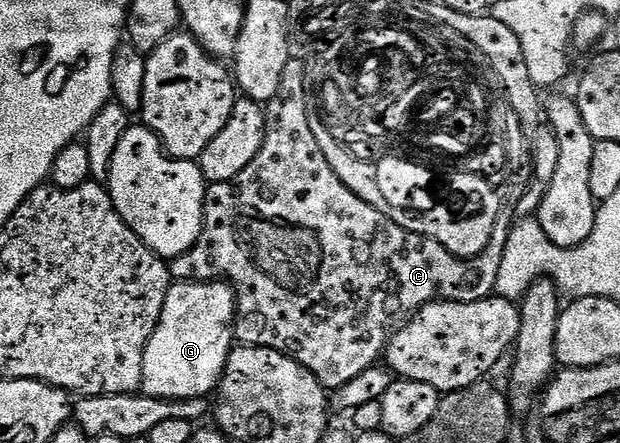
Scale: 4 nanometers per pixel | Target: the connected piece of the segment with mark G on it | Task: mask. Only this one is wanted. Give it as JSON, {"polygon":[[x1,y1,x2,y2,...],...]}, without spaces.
{"polygon":[[226,281,175,282,165,296,165,308,159,317,157,328,147,342,143,361,142,393,154,398,189,400,207,398,218,387,227,358,231,355,235,336,235,292]]}

